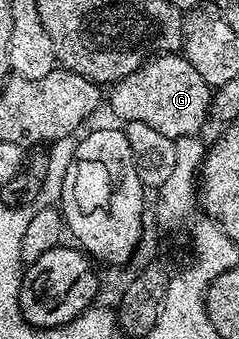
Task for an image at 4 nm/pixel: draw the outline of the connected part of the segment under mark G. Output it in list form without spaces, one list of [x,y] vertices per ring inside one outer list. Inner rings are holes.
[[[160,53],[148,56],[137,71],[110,86],[111,109],[123,123],[145,123],[153,131],[169,138],[193,137],[202,134],[203,124],[209,121],[212,86],[197,75],[193,63],[179,53]]]

